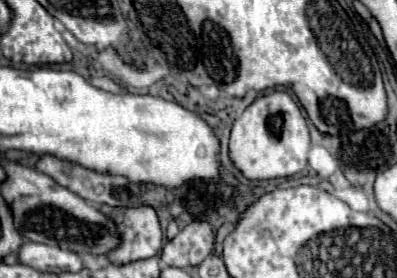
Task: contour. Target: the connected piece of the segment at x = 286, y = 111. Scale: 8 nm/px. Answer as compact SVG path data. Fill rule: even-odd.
M286 91L260 95L234 121L230 133L230 157L248 179L276 179L300 173L308 165L310 131L300 107Z

